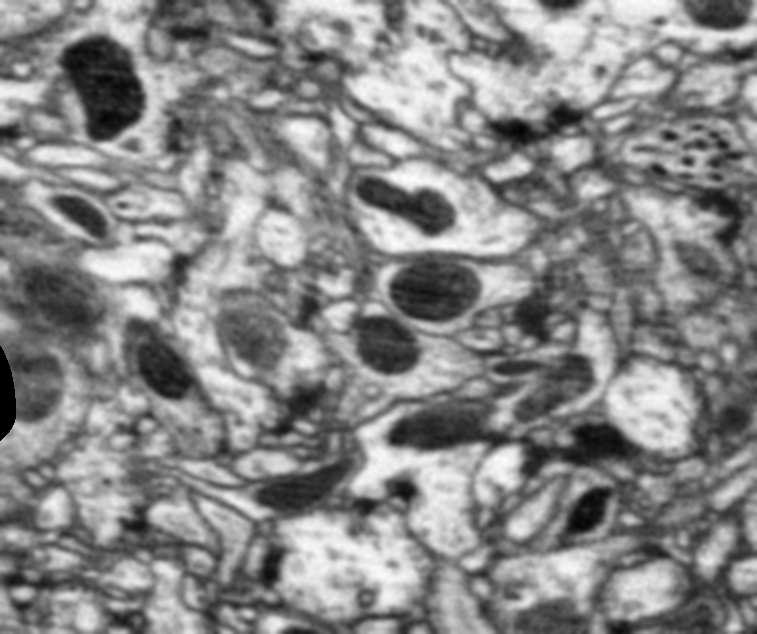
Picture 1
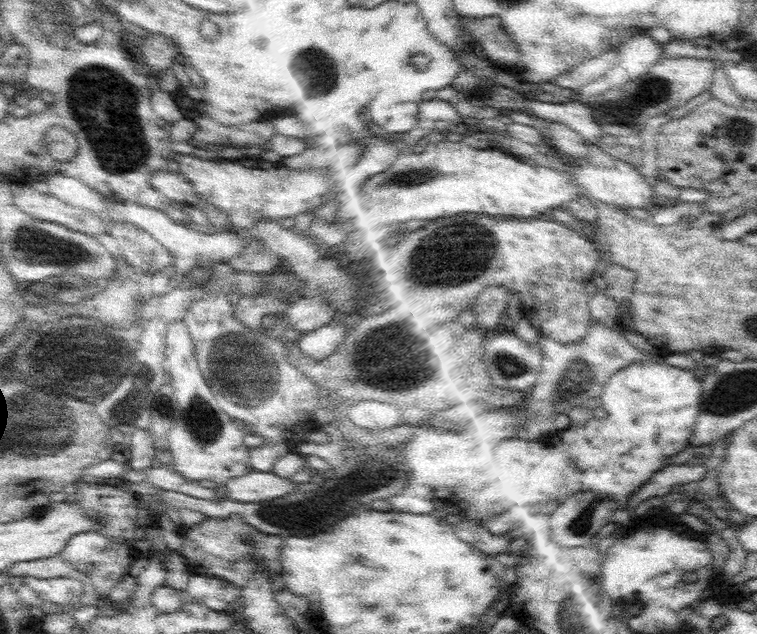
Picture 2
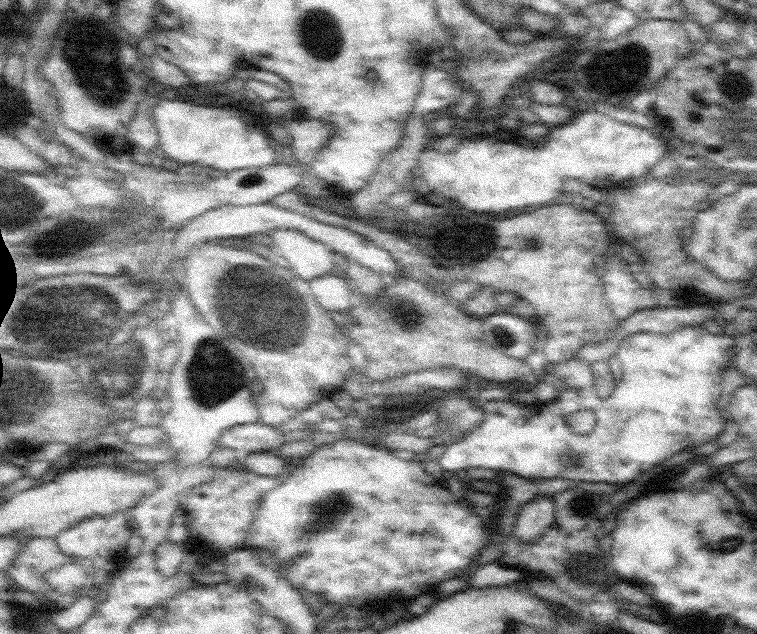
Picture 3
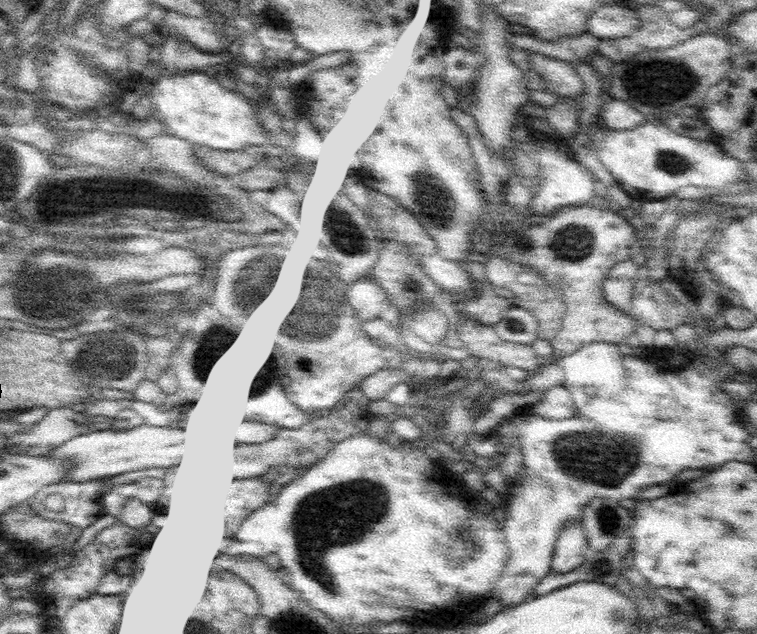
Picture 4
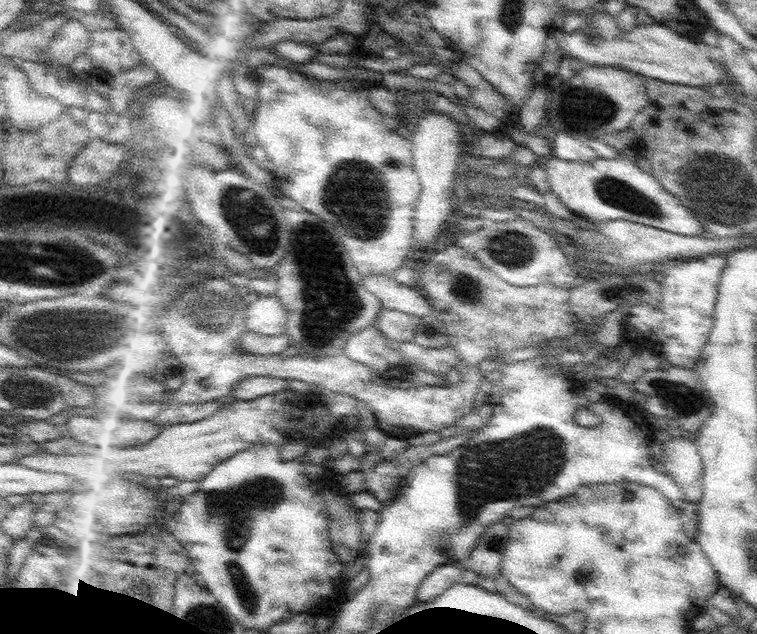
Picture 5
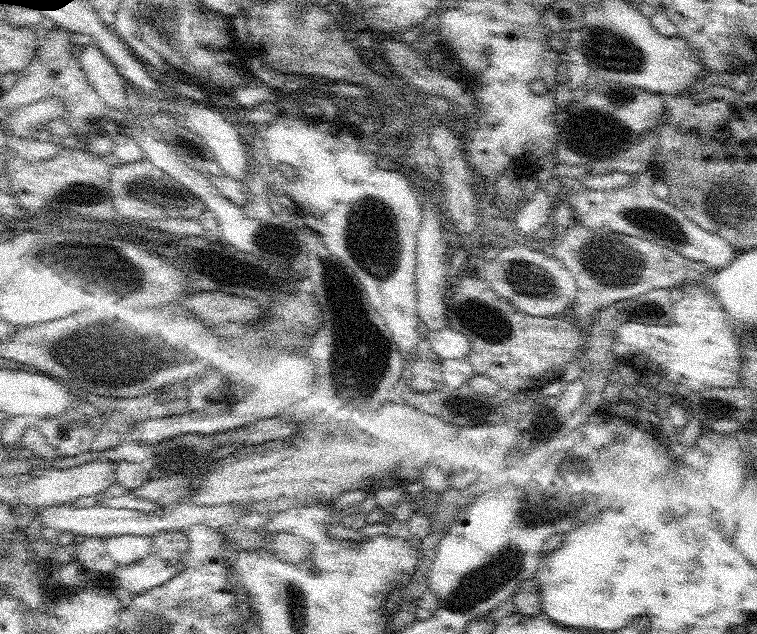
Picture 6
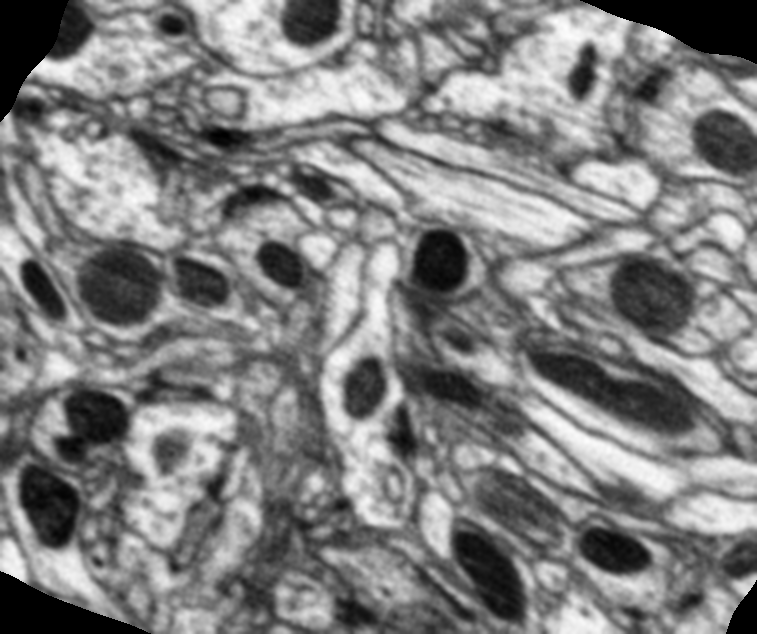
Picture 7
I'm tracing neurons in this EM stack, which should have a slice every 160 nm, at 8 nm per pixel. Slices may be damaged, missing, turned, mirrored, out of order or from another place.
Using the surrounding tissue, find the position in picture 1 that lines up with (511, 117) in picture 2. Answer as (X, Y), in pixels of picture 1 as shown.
(531, 148)

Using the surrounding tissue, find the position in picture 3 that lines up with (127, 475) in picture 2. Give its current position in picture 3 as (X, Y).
(128, 439)

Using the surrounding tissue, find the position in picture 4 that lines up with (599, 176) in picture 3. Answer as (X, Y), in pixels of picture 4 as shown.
(634, 182)

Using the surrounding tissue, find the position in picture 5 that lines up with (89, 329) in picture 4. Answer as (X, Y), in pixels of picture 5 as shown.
(17, 353)

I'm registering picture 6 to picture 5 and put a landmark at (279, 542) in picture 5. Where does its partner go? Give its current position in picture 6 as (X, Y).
(331, 577)

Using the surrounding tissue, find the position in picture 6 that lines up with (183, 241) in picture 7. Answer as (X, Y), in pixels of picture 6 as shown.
(581, 315)

